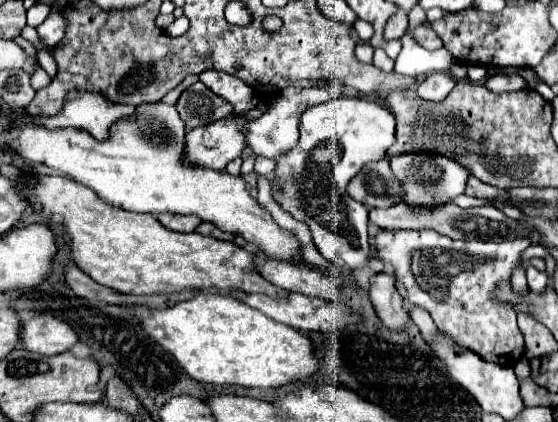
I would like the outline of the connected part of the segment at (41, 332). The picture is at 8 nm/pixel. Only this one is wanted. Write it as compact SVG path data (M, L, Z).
M39 315L33 319L23 319L21 345L27 351L39 355L59 355L69 351L79 341L75 329L53 315Z

